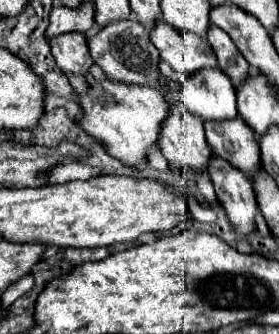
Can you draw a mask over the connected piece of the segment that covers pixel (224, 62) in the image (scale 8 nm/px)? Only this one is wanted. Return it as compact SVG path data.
M210 25L208 29L208 43L218 57L218 67L232 79L234 87L238 87L250 75L250 65L246 63L246 59L238 53L228 33L218 29L216 25Z

